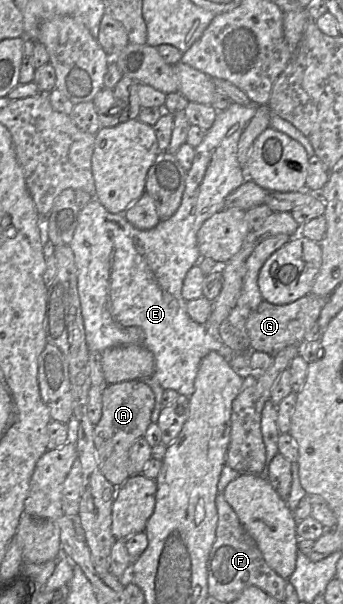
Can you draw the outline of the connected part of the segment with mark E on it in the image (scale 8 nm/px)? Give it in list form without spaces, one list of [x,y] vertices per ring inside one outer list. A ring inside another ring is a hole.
[[[232,103],[226,110],[217,111],[217,116],[211,128],[206,131],[202,142],[195,147],[194,159],[191,168],[187,171],[185,190],[183,193],[182,201],[173,216],[169,219],[160,221],[156,227],[150,230],[139,230],[129,223],[123,214],[112,214],[108,212],[102,204],[93,198],[78,214],[78,222],[74,231],[73,237],[69,246],[74,254],[75,265],[77,269],[77,290],[81,306],[81,314],[83,318],[86,343],[89,351],[94,351],[99,354],[106,349],[126,346],[126,345],[141,345],[148,349],[155,359],[155,372],[153,377],[162,386],[164,390],[175,390],[179,395],[190,397],[195,391],[195,379],[202,359],[210,352],[217,352],[227,360],[232,358],[235,353],[231,351],[216,335],[215,330],[211,330],[207,325],[196,323],[190,318],[187,311],[187,301],[182,296],[182,288],[184,279],[188,271],[201,259],[201,254],[197,244],[197,234],[203,223],[212,217],[214,214],[225,209],[225,199],[238,187],[240,187],[247,179],[244,168],[239,164],[237,151],[239,139],[256,113],[257,105],[240,105]]]

